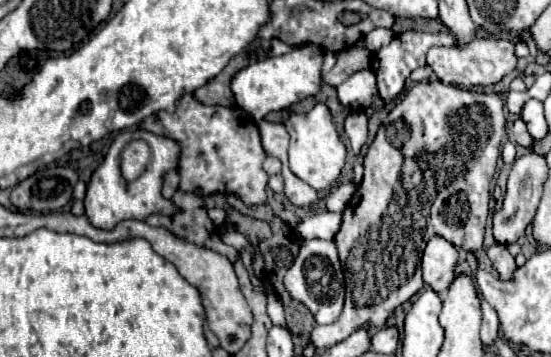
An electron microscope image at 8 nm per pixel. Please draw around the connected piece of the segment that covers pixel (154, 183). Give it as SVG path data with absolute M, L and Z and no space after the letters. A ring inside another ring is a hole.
M135 130L135 132L121 132L113 144L109 146L107 156L103 158L103 162L99 164L99 168L93 172L89 186L87 186L87 196L85 196L85 214L89 218L89 222L95 228L101 230L111 230L115 228L115 224L119 224L121 220L145 220L151 214L173 214L175 206L171 200L165 200L161 196L161 186L163 186L163 176L169 170L177 168L177 158L181 154L181 146L177 146L177 142L173 142L171 138L165 136L157 136L157 134L149 134L145 130ZM131 138L143 138L149 142L151 146L151 164L145 170L145 174L141 178L137 178L135 182L125 182L119 170L119 154L121 150L127 146L127 142Z

